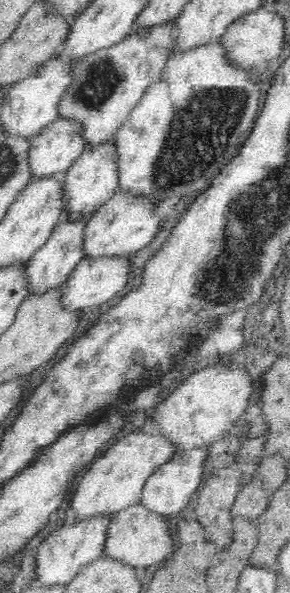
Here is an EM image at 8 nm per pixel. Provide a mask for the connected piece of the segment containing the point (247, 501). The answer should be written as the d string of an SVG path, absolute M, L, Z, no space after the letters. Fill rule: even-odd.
M253 478L237 493L230 508L231 516L254 519L263 513L267 503L267 490L259 478Z

